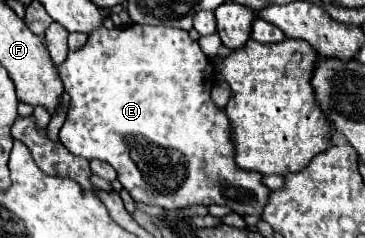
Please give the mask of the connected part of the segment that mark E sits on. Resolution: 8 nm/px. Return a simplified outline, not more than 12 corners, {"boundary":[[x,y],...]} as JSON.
{"boundary":[[99,27],[59,69],[61,143],[167,211],[263,211],[209,57]]}

